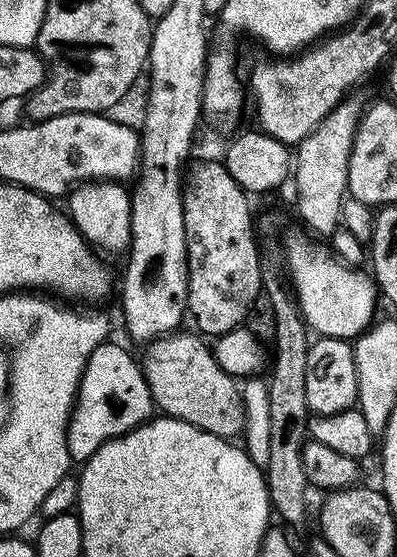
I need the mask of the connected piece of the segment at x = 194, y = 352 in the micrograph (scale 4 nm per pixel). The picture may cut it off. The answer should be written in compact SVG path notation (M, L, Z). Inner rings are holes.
M181 333L167 334L164 338L157 338L148 343L146 350L149 351L145 354L145 362L143 358L143 369L149 391L153 397L154 407L162 415L183 420L208 434L214 434L226 440L236 439L236 434L238 437L245 428L245 404L241 401L238 379L228 374L217 363L217 358L213 355L210 343L200 333Z

